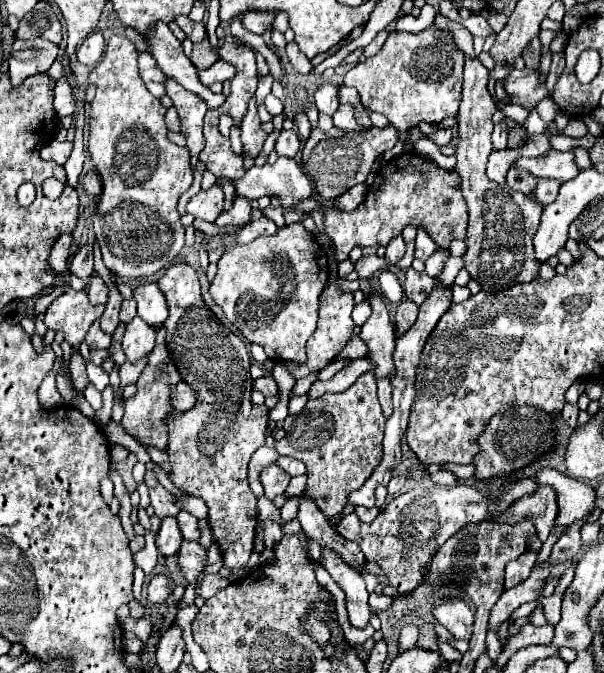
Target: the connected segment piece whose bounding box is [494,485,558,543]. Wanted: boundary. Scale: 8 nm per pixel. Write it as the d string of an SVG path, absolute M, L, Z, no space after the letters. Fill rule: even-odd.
M540 485L536 493L522 497L508 511L498 515L494 521L516 523L516 521L528 517L534 521L536 531L538 531L538 539L544 543L550 535L550 529L554 527L556 513L558 513L558 505L556 505L556 495L552 491L552 487Z

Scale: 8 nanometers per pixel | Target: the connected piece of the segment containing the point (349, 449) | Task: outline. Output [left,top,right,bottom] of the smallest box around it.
[276,373,384,519]

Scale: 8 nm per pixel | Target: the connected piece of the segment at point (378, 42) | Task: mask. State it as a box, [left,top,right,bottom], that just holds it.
[364,30,389,57]

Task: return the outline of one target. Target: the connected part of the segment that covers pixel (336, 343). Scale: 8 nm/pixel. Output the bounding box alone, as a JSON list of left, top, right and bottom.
[282,273,354,379]

